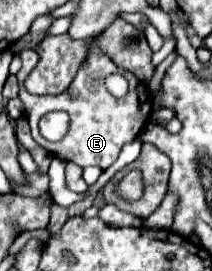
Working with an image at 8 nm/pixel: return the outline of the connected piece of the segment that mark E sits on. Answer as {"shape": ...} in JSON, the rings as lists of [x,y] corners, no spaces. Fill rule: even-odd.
{"shape":[[[96,46],[90,48],[90,56],[86,58],[86,64],[82,64],[82,68],[78,70],[72,86],[64,94],[58,94],[58,96],[32,96],[32,94],[28,94],[26,88],[24,88],[24,80],[30,74],[30,70],[36,66],[39,56],[35,50],[23,50],[20,53],[20,58],[22,67],[18,72],[18,84],[20,84],[18,98],[24,104],[26,118],[28,118],[30,128],[32,128],[32,138],[40,146],[44,146],[50,154],[54,154],[54,156],[58,156],[66,162],[74,162],[82,168],[100,166],[102,170],[106,170],[108,166],[112,166],[116,162],[122,146],[136,140],[140,130],[148,122],[148,116],[152,112],[152,96],[148,96],[146,86],[134,74],[130,74],[126,70],[120,70],[108,56],[102,56]],[[112,72],[122,72],[126,76],[128,84],[130,84],[128,94],[122,96],[122,98],[114,98],[104,86],[104,78]],[[52,110],[64,110],[70,116],[68,132],[60,142],[48,142],[38,132],[40,118],[44,114],[52,112]]]}

